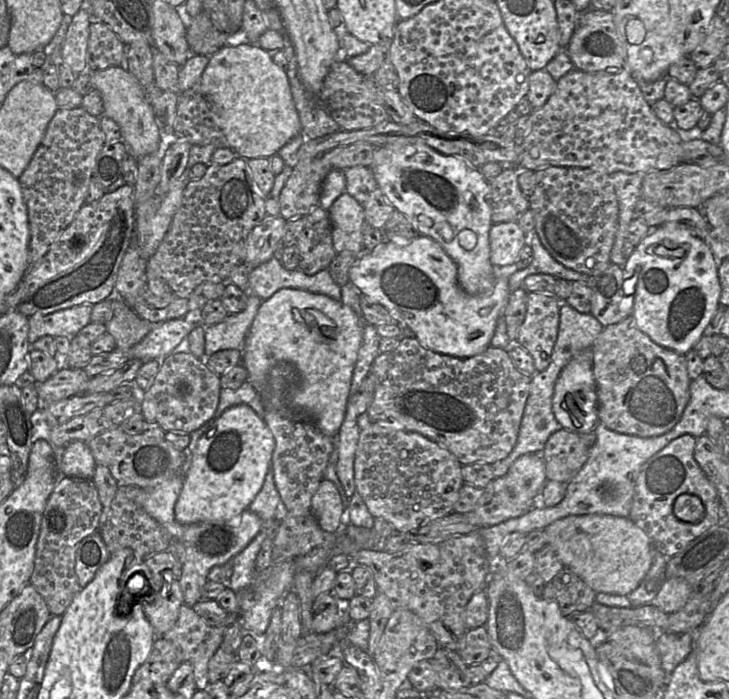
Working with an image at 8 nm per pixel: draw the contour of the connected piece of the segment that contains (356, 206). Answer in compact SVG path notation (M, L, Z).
M344 192L328 209L333 246L336 253L351 251L358 255L365 253L363 225L365 213L363 205Z

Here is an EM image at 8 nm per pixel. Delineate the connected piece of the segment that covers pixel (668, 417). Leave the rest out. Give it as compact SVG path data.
M633 316L604 327L592 347L593 375L597 387L598 416L607 428L617 433L638 436L660 436L680 420L690 399L690 384L685 355L654 343L640 331Z

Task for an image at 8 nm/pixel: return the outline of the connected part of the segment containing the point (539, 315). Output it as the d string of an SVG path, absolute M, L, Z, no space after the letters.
M528 293L527 310L516 344L532 356L537 372L544 371L551 362L558 336L561 303L556 295Z

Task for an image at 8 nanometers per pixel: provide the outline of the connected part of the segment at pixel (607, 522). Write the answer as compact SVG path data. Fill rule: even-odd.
M570 515L543 529L557 557L596 593L628 595L648 573L654 556L649 537L629 517Z

